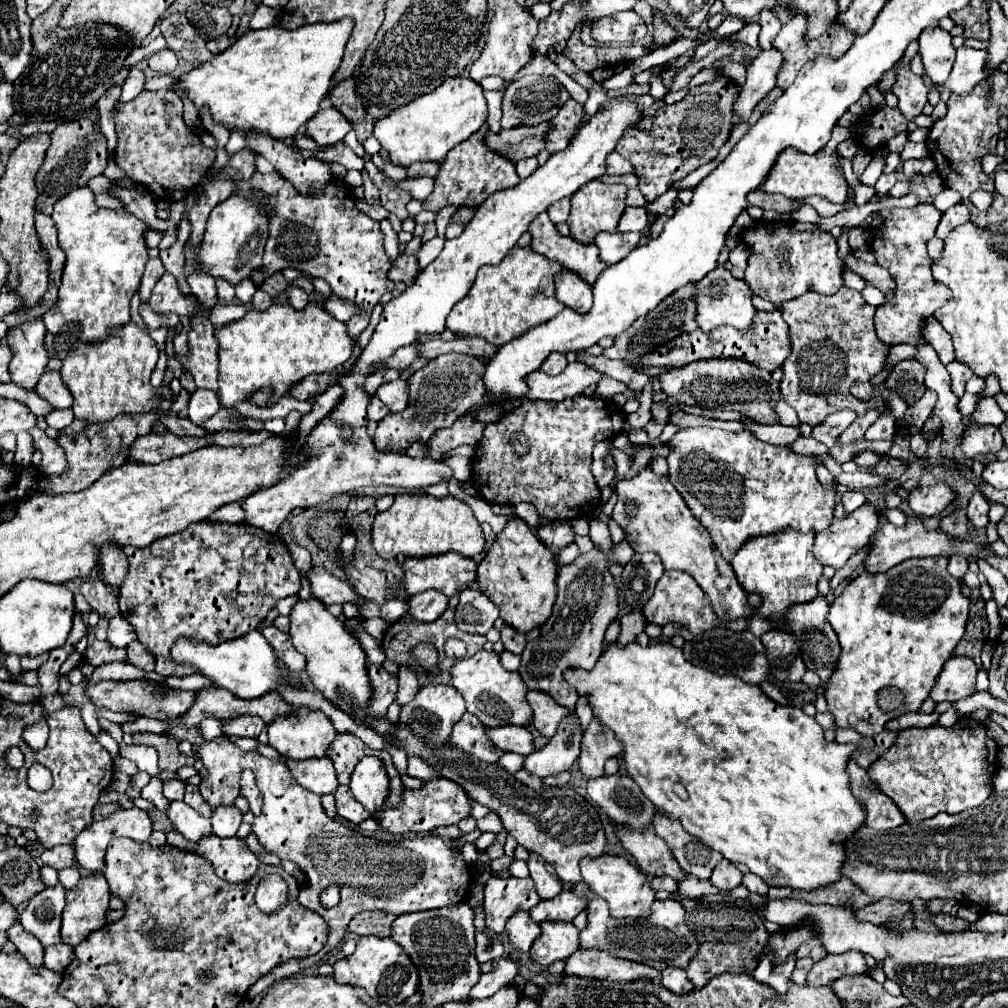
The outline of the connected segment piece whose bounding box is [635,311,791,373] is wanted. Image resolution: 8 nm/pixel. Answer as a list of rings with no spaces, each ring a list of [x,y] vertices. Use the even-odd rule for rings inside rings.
[[[757,311],[753,325],[747,331],[739,331],[735,327],[717,327],[709,333],[703,333],[699,329],[691,333],[683,333],[675,337],[675,341],[667,341],[655,351],[645,353],[635,365],[645,365],[645,367],[683,367],[687,363],[699,361],[699,359],[741,359],[747,363],[757,365],[759,369],[765,371],[775,371],[783,365],[783,361],[791,355],[791,339],[789,339],[789,327],[781,317],[781,311]]]

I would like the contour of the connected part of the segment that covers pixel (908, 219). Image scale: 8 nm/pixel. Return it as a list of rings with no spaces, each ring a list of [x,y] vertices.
[[[923,203],[911,209],[879,211],[879,217],[871,223],[871,233],[873,233],[871,247],[875,259],[891,273],[891,277],[897,283],[893,301],[887,301],[875,313],[875,331],[885,345],[897,345],[897,343],[915,345],[915,341],[923,341],[923,335],[919,333],[923,317],[933,315],[933,311],[939,309],[939,305],[951,299],[951,291],[947,287],[935,285],[931,277],[933,259],[927,255],[927,241],[935,235],[939,219],[941,211],[937,211],[931,203]]]

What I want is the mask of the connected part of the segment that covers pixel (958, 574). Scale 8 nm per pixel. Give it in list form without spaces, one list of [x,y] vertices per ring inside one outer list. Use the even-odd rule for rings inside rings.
[[[951,555],[951,557],[949,557],[947,571],[949,571],[955,579],[961,579],[961,577],[967,573],[967,557],[965,557],[965,555]]]

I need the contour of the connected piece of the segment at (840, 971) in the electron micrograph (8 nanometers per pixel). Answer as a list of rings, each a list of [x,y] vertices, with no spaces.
[[[839,953],[839,955],[827,955],[825,959],[817,961],[809,975],[807,985],[829,985],[835,979],[843,975],[863,975],[867,973],[867,963],[861,953]]]

